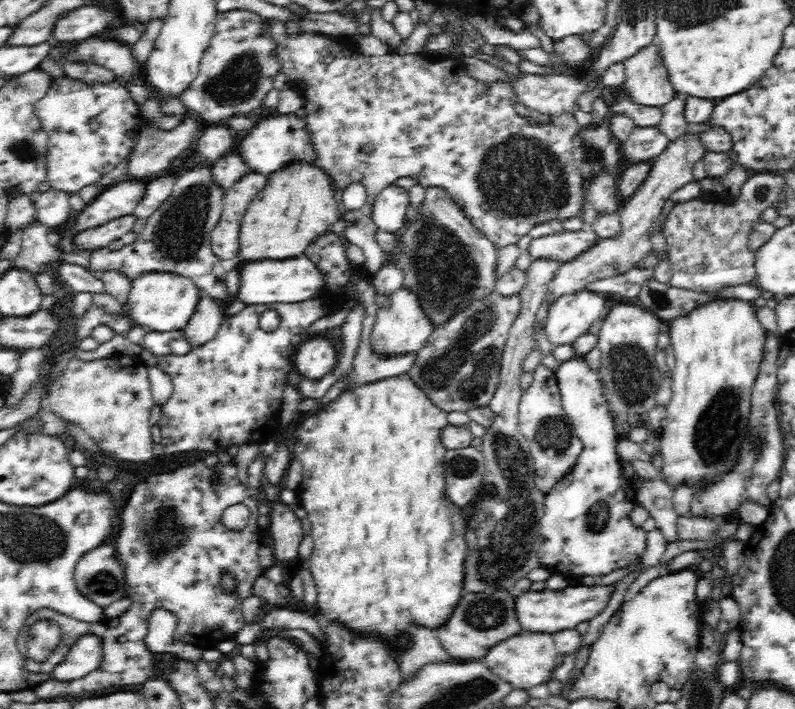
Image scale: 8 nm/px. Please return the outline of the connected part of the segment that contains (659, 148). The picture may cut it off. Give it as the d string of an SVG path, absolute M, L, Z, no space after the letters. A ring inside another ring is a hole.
M635 127L626 142L620 144L621 164L624 168L642 162L654 162L666 150L669 141L657 127Z

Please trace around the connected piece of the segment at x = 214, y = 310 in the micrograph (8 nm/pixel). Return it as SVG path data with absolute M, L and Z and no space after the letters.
M201 292L194 312L183 328L184 335L193 348L212 340L216 336L226 317L224 308L225 305L217 299Z

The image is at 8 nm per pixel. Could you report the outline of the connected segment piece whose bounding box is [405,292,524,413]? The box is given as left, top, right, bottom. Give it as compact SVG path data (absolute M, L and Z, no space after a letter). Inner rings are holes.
M492 292L484 302L470 304L446 324L434 327L405 375L446 413L486 407L496 390L504 343L522 308L520 295L502 296L498 292Z

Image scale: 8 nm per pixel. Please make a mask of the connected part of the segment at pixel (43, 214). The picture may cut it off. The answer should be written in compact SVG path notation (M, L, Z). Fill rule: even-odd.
M54 189L42 192L38 200L33 202L37 211L37 221L47 227L59 228L72 214L69 206L70 195L69 192Z

